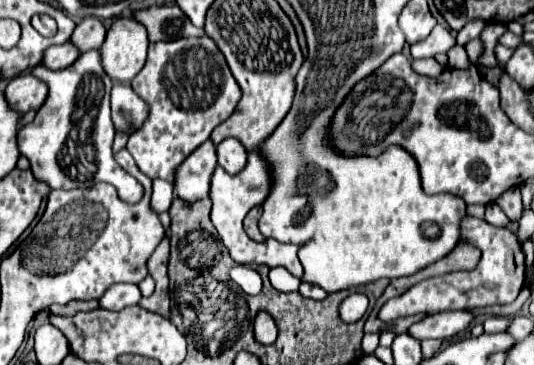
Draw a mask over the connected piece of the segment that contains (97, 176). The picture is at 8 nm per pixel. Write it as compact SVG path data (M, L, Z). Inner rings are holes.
M84 52L72 66L56 72L36 66L32 74L48 86L48 98L36 112L36 118L18 130L18 150L30 160L36 178L44 180L50 188L64 190L108 182L118 190L124 202L140 202L144 196L142 186L112 158L112 140L116 132L110 120L112 80L102 68L100 52Z

